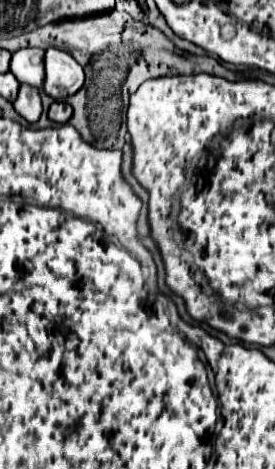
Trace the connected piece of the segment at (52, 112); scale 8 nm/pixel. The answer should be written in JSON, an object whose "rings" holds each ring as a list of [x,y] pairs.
{"rings":[[[53,102],[49,108],[49,120],[57,122],[57,124],[65,124],[71,118],[71,114],[73,114],[73,110],[65,102]]]}

